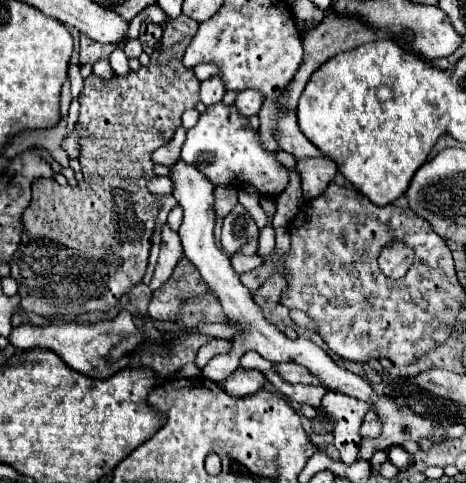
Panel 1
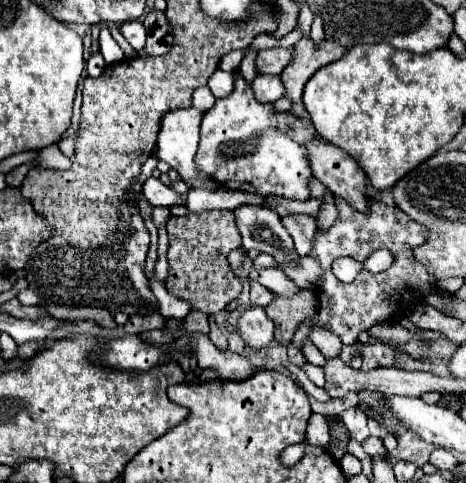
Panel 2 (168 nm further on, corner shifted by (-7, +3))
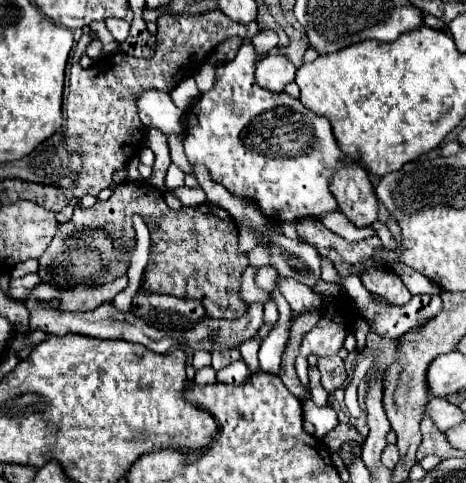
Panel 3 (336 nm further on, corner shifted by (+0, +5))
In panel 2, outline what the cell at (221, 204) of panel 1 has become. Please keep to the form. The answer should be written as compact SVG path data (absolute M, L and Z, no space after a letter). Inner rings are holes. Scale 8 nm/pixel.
M213 209L201 213L187 213L167 221L169 233L169 277L167 291L191 305L191 311L217 313L223 311L241 293L241 283L227 263L229 251L241 247L233 210Z

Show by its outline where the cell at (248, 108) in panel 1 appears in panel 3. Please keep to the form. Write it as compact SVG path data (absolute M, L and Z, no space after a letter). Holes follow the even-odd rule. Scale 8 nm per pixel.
M268 55L258 63L256 69L258 85L274 93L284 91L284 87L294 81L294 75L296 75L296 67L284 55Z

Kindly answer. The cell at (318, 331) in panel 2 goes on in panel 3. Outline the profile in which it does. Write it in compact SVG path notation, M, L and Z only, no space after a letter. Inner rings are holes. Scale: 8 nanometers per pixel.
M338 355L318 359L318 369L322 373L322 385L326 391L334 391L346 383L348 375L344 371L344 361Z

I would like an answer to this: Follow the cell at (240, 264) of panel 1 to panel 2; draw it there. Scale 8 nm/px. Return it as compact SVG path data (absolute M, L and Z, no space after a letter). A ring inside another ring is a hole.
M251 267L249 269L249 279L259 281L261 285L265 285L267 289L271 289L277 295L291 295L291 291L297 291L295 283L291 279L287 279L279 269L271 269L271 267Z

